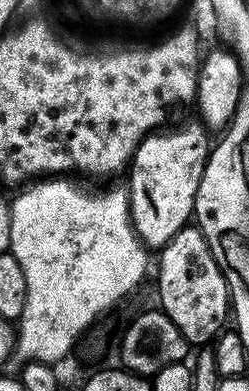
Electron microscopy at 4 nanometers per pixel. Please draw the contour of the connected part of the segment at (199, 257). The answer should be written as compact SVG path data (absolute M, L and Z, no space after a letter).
M187 225L182 228L168 245L161 248L158 259L158 299L160 310L176 325L176 329L191 345L206 345L218 338L220 332L227 326L228 316L231 314L230 291L226 287L224 277L220 273L214 258L210 256L208 245L204 241L202 232L197 226Z

